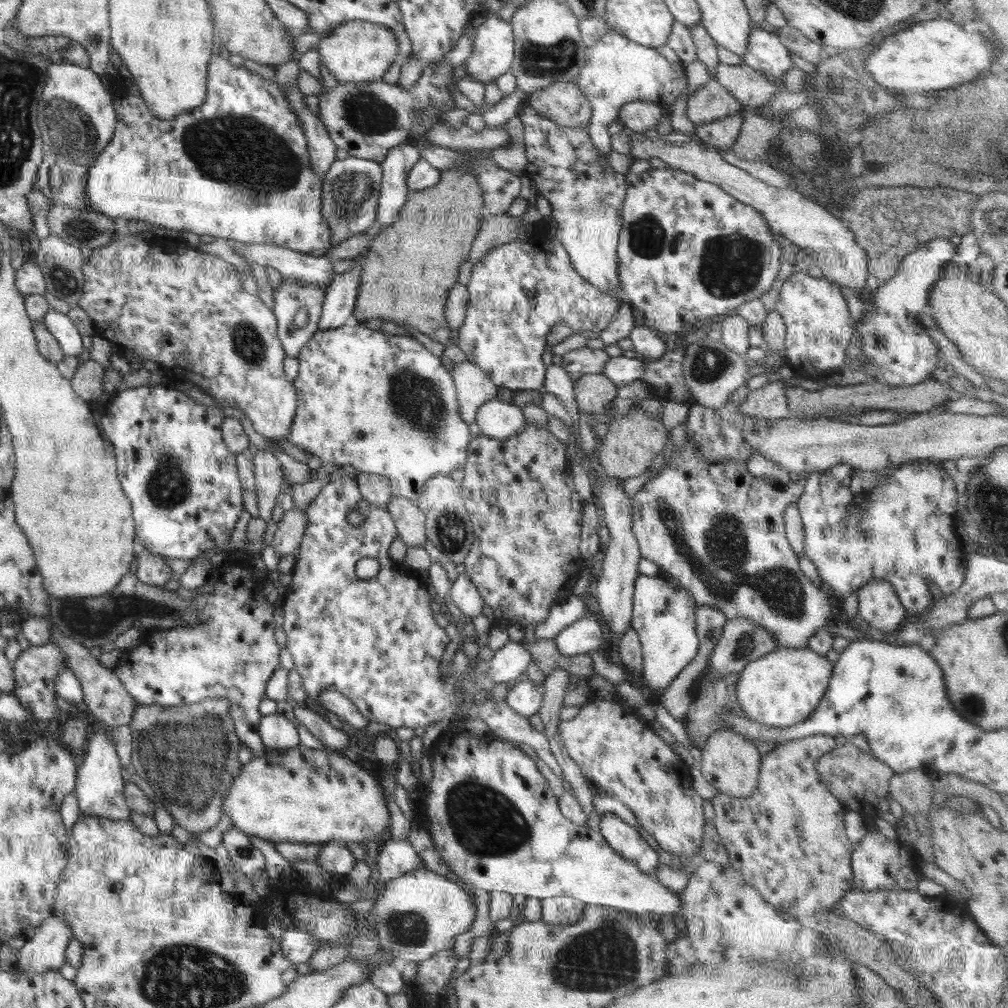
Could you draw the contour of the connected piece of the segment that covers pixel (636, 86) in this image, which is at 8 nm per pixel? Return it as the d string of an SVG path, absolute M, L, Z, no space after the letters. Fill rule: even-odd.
M610 30L594 46L589 47L576 84L592 107L587 131L594 143L593 147L601 152L601 157L608 157L611 136L607 135L607 127L619 116L620 107L633 100L643 100L656 103L665 111L687 93L688 80L680 61L672 64L654 47L642 46Z

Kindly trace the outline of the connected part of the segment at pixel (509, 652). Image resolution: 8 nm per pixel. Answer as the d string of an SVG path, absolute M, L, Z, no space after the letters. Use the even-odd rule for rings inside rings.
M508 641L503 648L495 650L486 675L494 684L507 683L525 672L532 660L531 652L522 642Z

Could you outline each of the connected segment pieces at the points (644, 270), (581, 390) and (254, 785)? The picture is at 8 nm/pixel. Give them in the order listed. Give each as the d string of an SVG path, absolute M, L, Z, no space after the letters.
M672 167L663 169L650 168L642 173L631 173L629 171L625 175L625 179L627 187L622 209L622 230L619 234L617 246L619 260L617 275L627 300L634 308L642 324L666 337L668 337L668 332L680 332L682 328L688 332L696 324L696 320L710 318L710 316L713 316L714 319L721 319L733 314L735 308L744 304L744 302L758 299L769 291L772 282L775 281L779 273L781 248L778 241L774 240L774 234L768 227L768 223L755 208L736 200L735 196L730 196L727 192L724 192L724 189L715 184L698 180L693 174Z
M602 373L582 375L574 383L575 401L582 413L603 413L617 397L617 385Z
M299 744L291 749L286 750L268 750L262 756L253 757L250 762L243 764L240 769L240 774L236 776L231 787L227 790L227 795L224 795L222 801L222 810L224 814L228 814L232 820L234 829L241 830L246 834L251 834L264 840L276 842L298 842L298 843L328 843L328 842L368 842L375 840L382 842L388 837L388 828L390 826L391 799L387 798L383 793L383 788L376 783L374 777L366 773L364 769L352 763L350 759L339 756L335 750L331 748L312 749L306 748Z

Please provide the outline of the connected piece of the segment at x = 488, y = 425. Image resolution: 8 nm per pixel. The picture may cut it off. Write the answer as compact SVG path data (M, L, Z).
M498 398L478 407L475 422L482 435L498 440L516 436L529 425L520 407Z

